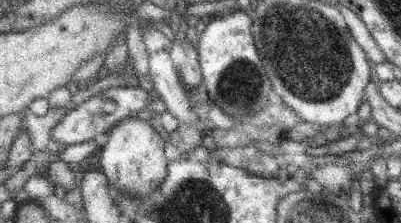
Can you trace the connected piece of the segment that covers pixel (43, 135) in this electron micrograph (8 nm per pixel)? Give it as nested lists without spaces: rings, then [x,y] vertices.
[[[53,107],[53,109],[48,109],[47,115],[37,117],[27,111],[23,121],[25,131],[27,131],[27,139],[29,139],[29,145],[31,145],[31,151],[41,152],[46,150],[51,129],[68,112],[69,109],[66,109],[66,107]]]

